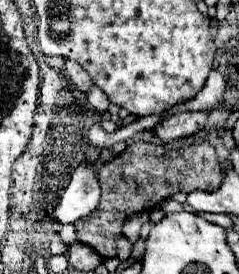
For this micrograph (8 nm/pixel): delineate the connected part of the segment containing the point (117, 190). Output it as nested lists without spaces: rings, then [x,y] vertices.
[[[135,142],[111,162],[103,164],[97,174],[101,182],[101,202],[97,210],[75,222],[77,240],[91,246],[103,258],[113,256],[113,246],[119,238],[123,222],[137,212],[151,212],[175,192],[215,192],[221,186],[221,168],[215,148],[201,142],[183,150],[165,150],[157,144]]]

